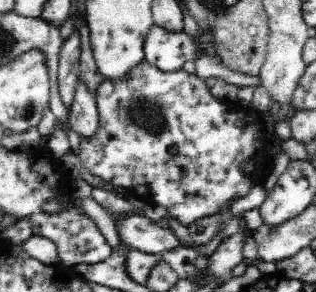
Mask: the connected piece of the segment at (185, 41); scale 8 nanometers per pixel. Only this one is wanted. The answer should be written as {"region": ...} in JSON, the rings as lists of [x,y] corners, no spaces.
{"region":[[[153,25],[146,37],[144,37],[145,60],[151,65],[156,65],[164,72],[172,72],[172,70],[182,69],[183,64],[194,60],[194,39],[184,32],[169,32],[164,28]]]}

